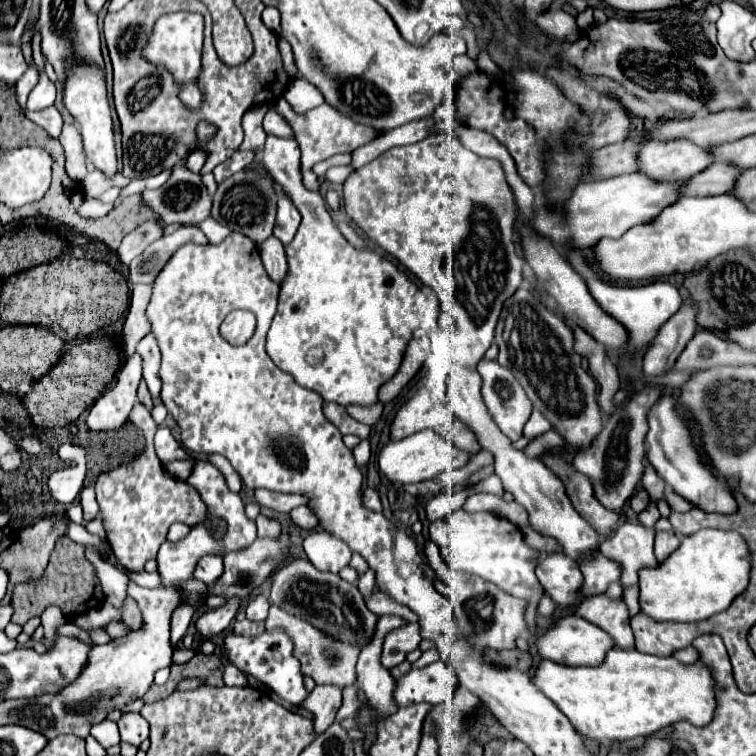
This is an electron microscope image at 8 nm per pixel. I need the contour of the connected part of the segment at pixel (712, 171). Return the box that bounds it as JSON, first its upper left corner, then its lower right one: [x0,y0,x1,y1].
[679,163,741,197]

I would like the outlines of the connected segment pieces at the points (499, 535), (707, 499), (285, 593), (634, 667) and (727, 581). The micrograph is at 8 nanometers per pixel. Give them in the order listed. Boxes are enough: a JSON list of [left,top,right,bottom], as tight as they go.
[[429,509,541,627],[645,397,739,515],[269,557,379,649],[531,649,715,743],[639,529,749,621]]

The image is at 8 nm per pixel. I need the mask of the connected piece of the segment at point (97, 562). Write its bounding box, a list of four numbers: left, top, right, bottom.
[85,551,129,609]

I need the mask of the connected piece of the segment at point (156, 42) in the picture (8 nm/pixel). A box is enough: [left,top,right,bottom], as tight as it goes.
[141,11,203,111]

